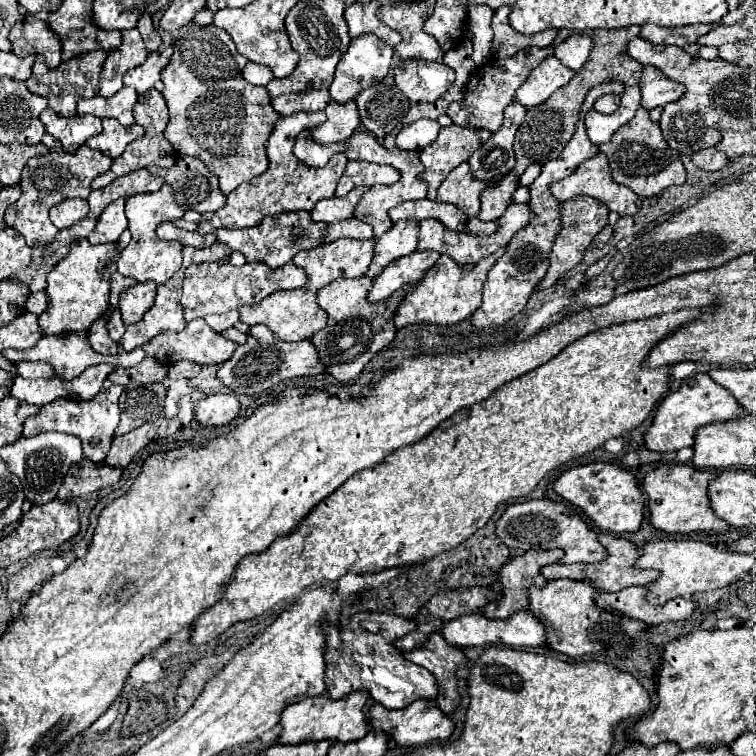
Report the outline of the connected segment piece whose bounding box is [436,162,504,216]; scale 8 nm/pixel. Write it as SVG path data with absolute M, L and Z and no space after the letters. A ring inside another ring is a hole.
M468 162L456 166L448 174L448 178L440 184L438 188L438 202L450 202L454 206L460 206L464 214L468 216L478 216L480 212L480 196L486 188L496 186L504 176L492 178L492 180L478 180L472 176Z

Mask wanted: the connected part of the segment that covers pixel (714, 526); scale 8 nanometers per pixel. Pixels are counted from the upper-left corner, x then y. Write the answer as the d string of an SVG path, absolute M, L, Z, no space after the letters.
M664 464L656 470L650 470L644 476L642 488L648 496L648 510L650 510L650 524L656 530L668 534L686 534L686 532L710 532L710 530L726 530L728 524L720 522L712 508L708 506L708 482L716 476L710 470L692 468L692 464Z

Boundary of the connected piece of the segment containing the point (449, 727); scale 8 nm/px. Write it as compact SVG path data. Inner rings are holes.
M416 700L402 710L388 710L382 704L372 702L372 704L366 704L364 714L370 728L382 730L400 746L426 746L432 742L440 742L440 740L446 740L454 730L454 722L446 714L442 714L442 710L432 700Z

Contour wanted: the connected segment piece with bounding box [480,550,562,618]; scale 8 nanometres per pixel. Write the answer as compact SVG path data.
M528 550L520 556L512 556L498 572L498 580L502 584L502 598L480 608L480 614L484 614L486 618L508 618L520 610L526 610L528 608L528 588L530 586L540 588L546 584L546 578L540 574L540 568L546 564L558 562L560 556L562 556L562 550Z

